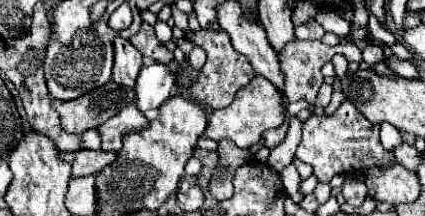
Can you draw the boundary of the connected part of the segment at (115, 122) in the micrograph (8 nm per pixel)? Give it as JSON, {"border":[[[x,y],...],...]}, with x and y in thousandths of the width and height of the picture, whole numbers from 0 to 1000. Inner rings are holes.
{"border":[[[318,468],[313,486],[299,486],[299,505],[285,505],[271,542],[261,542],[256,560],[247,560],[247,579],[233,588],[238,625],[242,625],[242,662],[238,681],[247,699],[280,699],[285,690],[285,644],[299,616],[313,606],[336,606],[346,588],[351,551],[336,532],[332,505],[322,505]]]}

